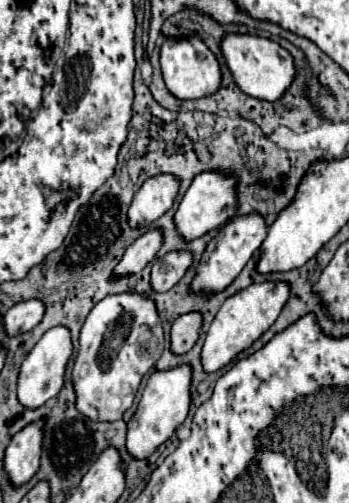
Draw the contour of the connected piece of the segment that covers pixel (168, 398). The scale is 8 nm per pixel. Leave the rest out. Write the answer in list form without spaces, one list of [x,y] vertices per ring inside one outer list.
[[[176,367],[172,371],[152,373],[138,403],[136,415],[128,423],[126,451],[130,453],[130,457],[148,459],[166,439],[170,439],[176,427],[186,419],[190,407],[190,381],[192,381],[190,367]]]

